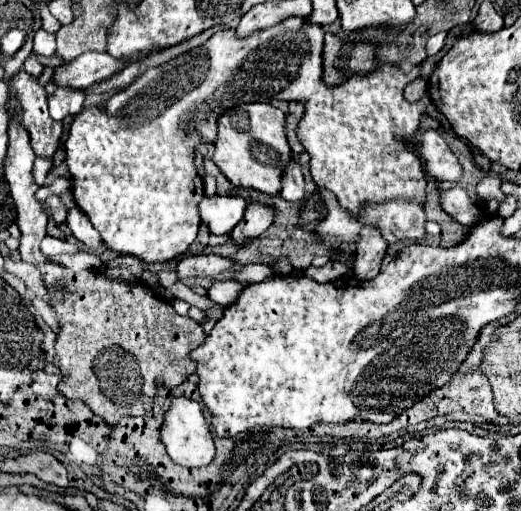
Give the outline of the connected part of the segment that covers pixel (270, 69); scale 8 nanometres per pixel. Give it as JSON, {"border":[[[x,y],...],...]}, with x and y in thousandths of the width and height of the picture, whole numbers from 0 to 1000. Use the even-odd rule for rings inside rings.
{"border":[[[568,33],[568,37],[549,37],[545,45],[537,45],[534,53],[522,53],[518,61],[495,61],[495,68],[480,68],[472,76],[457,76],[449,57],[430,57],[430,61],[415,61],[388,92],[376,92],[353,108],[342,108],[338,115],[284,135],[280,143],[273,143],[257,162],[250,162],[242,174],[234,174],[226,186],[219,186],[196,213],[192,209],[173,209],[161,213],[157,221],[146,225],[138,249],[134,249],[134,268],[127,276],[127,319],[134,327],[134,339],[142,346],[142,389],[150,397],[150,405],[169,421],[173,436],[180,440],[180,448],[196,460],[196,472],[207,487],[234,495],[234,499],[257,499],[276,515],[299,515],[299,511],[326,511],[349,495],[361,491],[361,483],[369,479],[369,472],[380,460],[380,444],[384,444],[384,425],[380,425],[380,397],[392,386],[392,354],[380,346],[376,331],[372,331],[372,288],[380,280],[411,280],[415,272],[415,233],[430,221],[430,213],[449,209],[453,202],[488,202],[488,198],[514,198],[514,194],[545,194],[545,198],[572,198],[583,205],[583,229],[572,241],[568,264],[576,272],[576,280],[583,284],[583,292],[595,303],[595,339],[603,346],[607,358],[614,358],[618,366],[641,374],[653,405],[660,405],[672,417],[687,417],[702,397],[737,397],[749,389],[783,389],[783,393],[798,393],[798,397],[818,397],[818,346],[810,350],[810,323],[806,311],[795,303],[795,295],[787,295],[787,272],[795,272],[795,260],[802,252],[802,241],[810,223],[827,202],[821,180],[810,194],[797,202],[787,202],[775,194],[775,170],[787,162],[787,151],[756,123],[737,123],[733,131],[726,131],[722,139],[710,143],[687,143],[676,147],[664,162],[653,166],[626,166],[622,162],[622,131],[618,131],[618,92],[622,92],[622,61],[614,49],[599,45],[587,49],[583,37]],[[376,225],[388,225],[388,237],[372,237]],[[361,245],[388,245],[388,264]],[[250,397],[265,397],[261,413],[253,409]]]}

